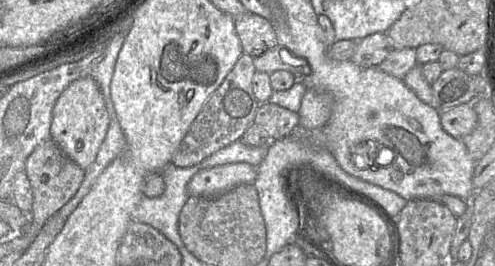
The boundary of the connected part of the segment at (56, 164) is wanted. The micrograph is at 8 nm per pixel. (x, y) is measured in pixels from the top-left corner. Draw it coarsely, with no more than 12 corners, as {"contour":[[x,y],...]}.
{"contour":[[52,140],[37,145],[25,172],[33,191],[26,226],[34,241],[79,190],[85,170]]}

